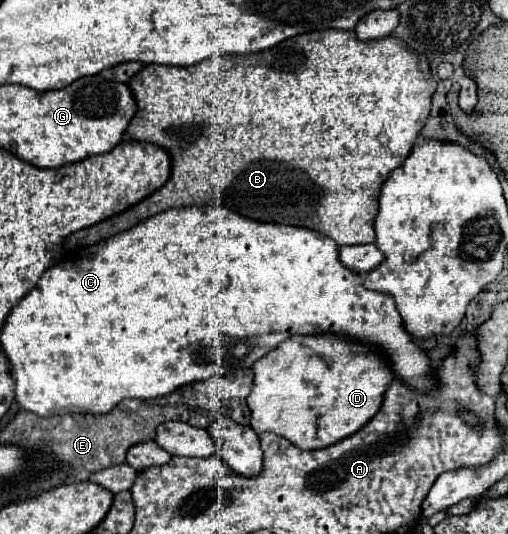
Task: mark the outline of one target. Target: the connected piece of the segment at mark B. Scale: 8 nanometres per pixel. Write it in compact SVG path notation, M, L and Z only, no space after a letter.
M325 29L325 31L313 31L305 35L291 37L271 49L253 53L253 55L213 55L193 67L163 67L163 65L145 65L131 81L129 87L137 101L137 115L131 119L127 127L127 135L137 141L149 141L155 145L161 145L167 149L167 153L173 159L173 171L169 181L137 203L135 207L127 209L121 215L115 215L107 221L101 221L95 227L87 227L83 231L73 233L67 239L67 245L71 249L95 245L103 239L109 239L121 231L131 229L133 225L167 211L169 207L191 207L191 205L217 205L227 207L231 211L239 211L239 215L251 217L255 221L271 221L271 223L285 223L285 225L301 225L313 231L319 231L327 237L331 237L337 245L359 245L359 243L375 243L375 217L379 209L379 189L387 175L397 169L407 155L411 153L415 139L419 131L423 129L429 111L431 111L431 97L437 89L437 81L433 79L429 61L421 57L419 53L413 53L405 43L401 43L397 37L389 35L377 41L359 41L353 31L337 31L337 29Z

